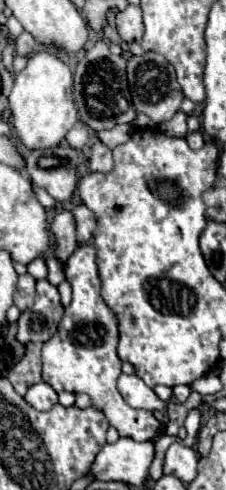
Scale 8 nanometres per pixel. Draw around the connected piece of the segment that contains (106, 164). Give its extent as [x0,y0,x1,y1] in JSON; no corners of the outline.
[90,142,114,172]

